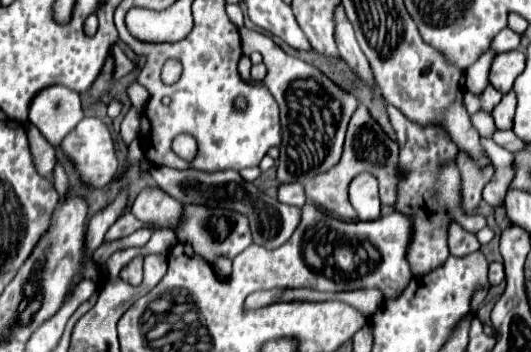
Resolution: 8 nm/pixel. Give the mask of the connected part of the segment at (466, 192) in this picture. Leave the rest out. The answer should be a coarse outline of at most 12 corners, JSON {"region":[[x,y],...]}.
{"region":[[463,150],[455,164],[461,174],[461,210],[471,214],[495,168],[483,168]]}

